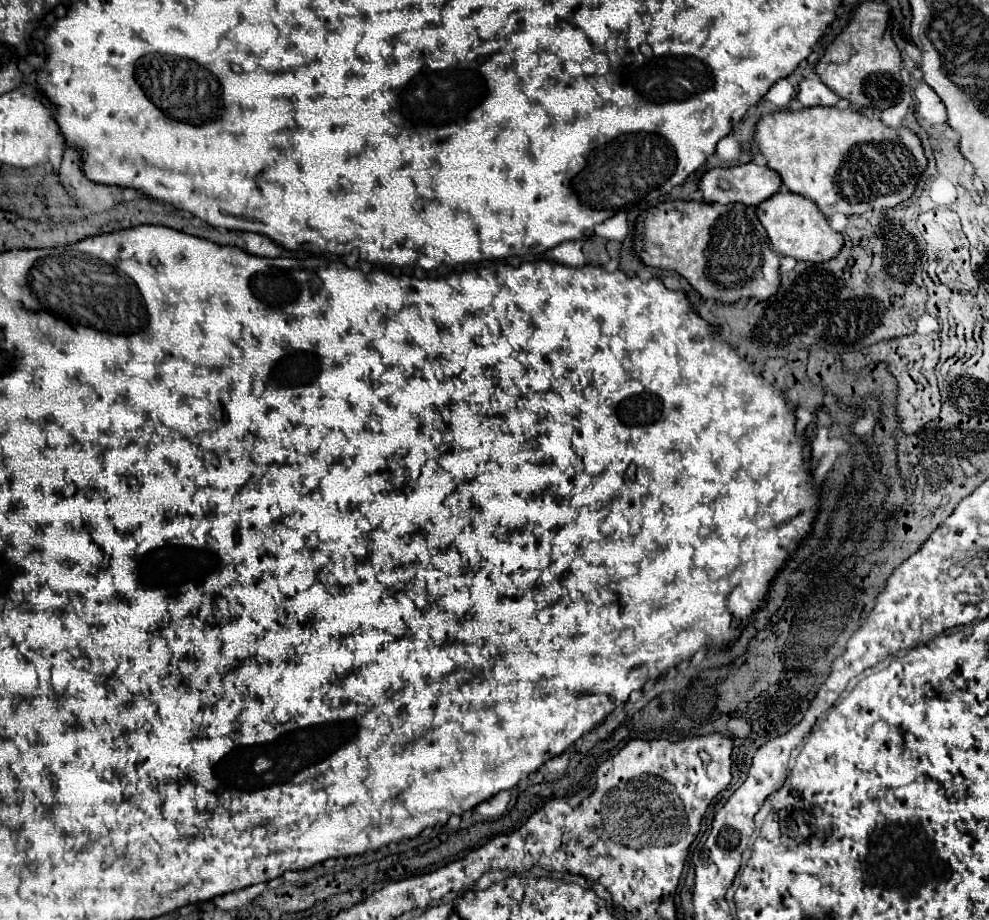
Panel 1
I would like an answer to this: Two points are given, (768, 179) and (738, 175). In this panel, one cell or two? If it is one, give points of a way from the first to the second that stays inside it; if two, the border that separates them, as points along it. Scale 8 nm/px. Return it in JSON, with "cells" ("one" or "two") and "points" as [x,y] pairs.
{"cells":"one","points":[[741,172]]}

